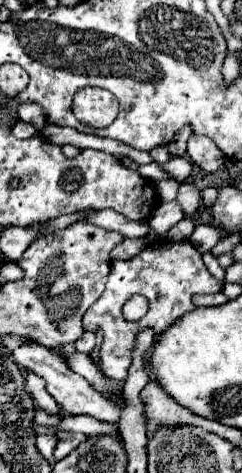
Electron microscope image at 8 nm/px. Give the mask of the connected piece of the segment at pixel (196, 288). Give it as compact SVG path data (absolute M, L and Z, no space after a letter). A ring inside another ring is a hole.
M154 241L150 243L142 253L138 253L134 259L128 261L114 261L110 267L106 291L102 297L88 309L88 313L82 319L84 329L88 331L104 331L104 341L100 347L100 369L104 375L112 379L126 379L128 367L132 363L130 351L136 333L140 333L146 327L152 327L156 335L164 331L168 325L172 325L176 319L180 319L184 313L192 311L192 295L194 293L218 293L222 291L224 283L212 277L202 261L202 253L190 243L170 243L170 241ZM130 295L144 295L150 301L148 313L136 321L128 323L122 319L122 305Z

